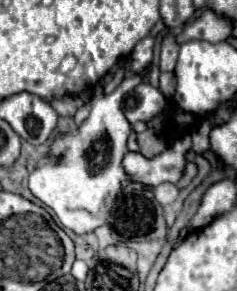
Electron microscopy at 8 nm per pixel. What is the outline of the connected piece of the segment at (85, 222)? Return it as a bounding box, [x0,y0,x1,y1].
[30,74,142,234]

